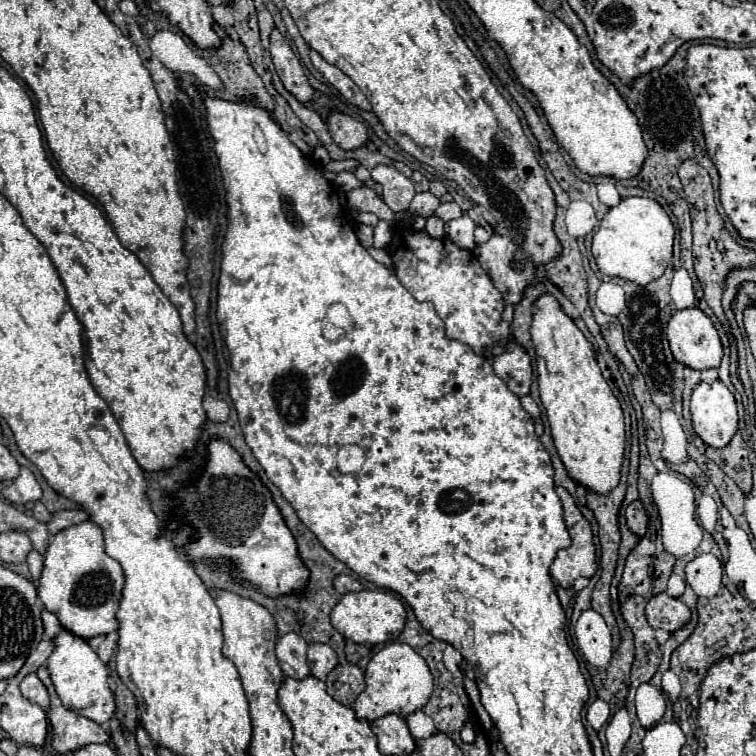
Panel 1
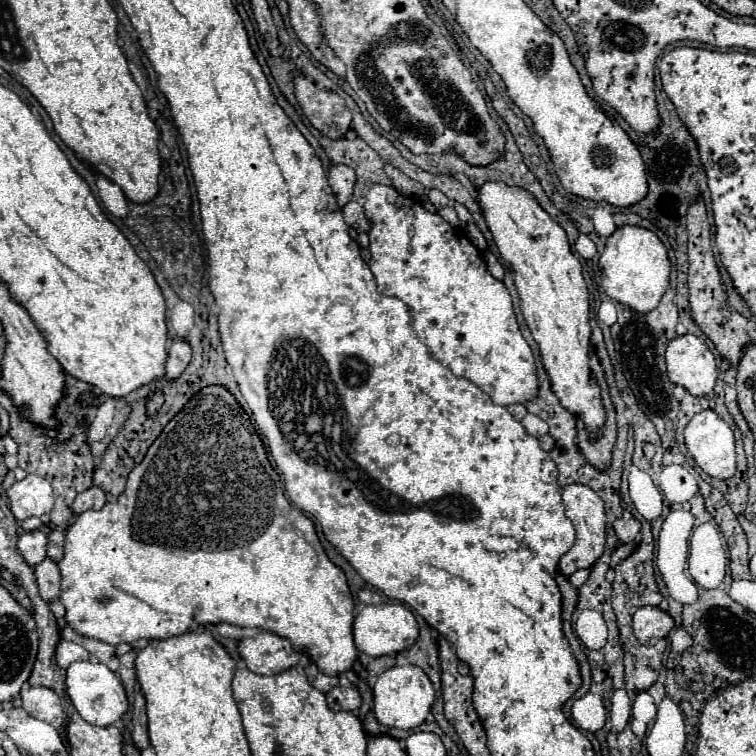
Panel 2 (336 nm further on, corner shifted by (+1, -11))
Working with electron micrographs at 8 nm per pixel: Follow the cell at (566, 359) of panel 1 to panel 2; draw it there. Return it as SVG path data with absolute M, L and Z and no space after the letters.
M485 182L477 188L477 198L479 198L479 206L487 222L487 228L493 234L493 240L499 248L499 254L513 272L513 280L515 280L519 300L521 300L519 308L525 316L525 322L535 342L539 344L543 366L551 378L551 388L569 412L583 418L583 424L585 428L589 428L591 438L597 438L599 428L603 428L605 424L605 410L601 404L601 392L597 384L593 382L593 376L587 364L591 328L589 328L589 294L587 294L587 286L583 280L581 262L577 256L573 256L565 230L537 204L531 192L519 186L507 186L505 182Z

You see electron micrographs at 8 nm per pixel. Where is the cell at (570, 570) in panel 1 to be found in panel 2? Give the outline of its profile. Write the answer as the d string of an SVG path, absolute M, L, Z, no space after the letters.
M569 484L561 488L561 498L563 498L563 506L565 506L565 516L573 522L575 526L575 544L569 552L565 552L559 560L559 568L565 576L571 576L575 570L579 568L591 568L597 558L603 554L603 546L605 546L605 524L607 524L607 516L605 516L605 504L603 500L585 484Z

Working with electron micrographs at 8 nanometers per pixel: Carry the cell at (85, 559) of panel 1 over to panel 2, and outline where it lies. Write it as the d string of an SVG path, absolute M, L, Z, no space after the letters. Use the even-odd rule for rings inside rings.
M205 386L189 398L185 408L181 408L181 412L177 412L169 420L169 424L163 428L157 440L149 446L143 462L131 470L127 486L123 494L117 496L117 502L107 502L101 510L87 510L83 514L77 514L75 522L65 532L65 556L59 562L59 570L61 570L59 602L67 610L65 614L67 624L87 638L95 638L113 646L121 642L131 644L141 638L165 640L185 632L197 632L209 624L227 622L241 628L261 628L281 638L287 638L295 652L307 654L309 660L315 662L317 668L321 668L321 672L325 672L327 676L339 676L343 672L349 672L359 660L359 650L353 644L355 602L349 592L345 572L337 568L325 554L315 524L299 508L291 506L289 500L285 498L279 474L275 472L275 468L267 458L267 450L261 442L261 436L255 432L249 414L241 408L241 404L225 386ZM305 538L315 538L315 546L309 544Z

